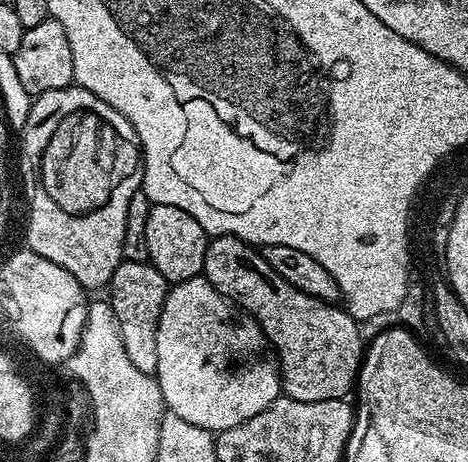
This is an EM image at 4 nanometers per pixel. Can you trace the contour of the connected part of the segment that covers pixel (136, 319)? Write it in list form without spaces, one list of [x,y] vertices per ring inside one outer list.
[[[126,259],[112,273],[108,284],[108,302],[119,323],[120,337],[123,338],[128,358],[145,375],[154,375],[158,369],[156,357],[156,333],[160,325],[160,313],[164,309],[168,284],[155,267],[147,262]]]

